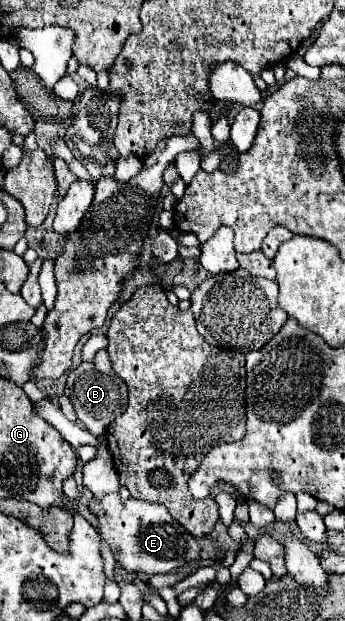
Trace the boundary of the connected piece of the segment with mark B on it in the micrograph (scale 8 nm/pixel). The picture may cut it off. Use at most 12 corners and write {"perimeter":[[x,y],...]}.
{"perimeter":[[106,350],[70,370],[78,420],[102,436],[128,406]]}

